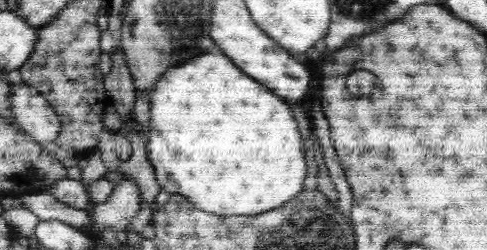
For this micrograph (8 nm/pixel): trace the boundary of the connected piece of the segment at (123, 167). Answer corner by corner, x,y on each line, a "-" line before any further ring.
139,133
130,134
132,155
126,162
120,163
118,172
127,174
128,178
134,180
139,186
143,206
147,206
156,199
161,187
156,180
154,167
146,157
146,147
140,143
141,137

